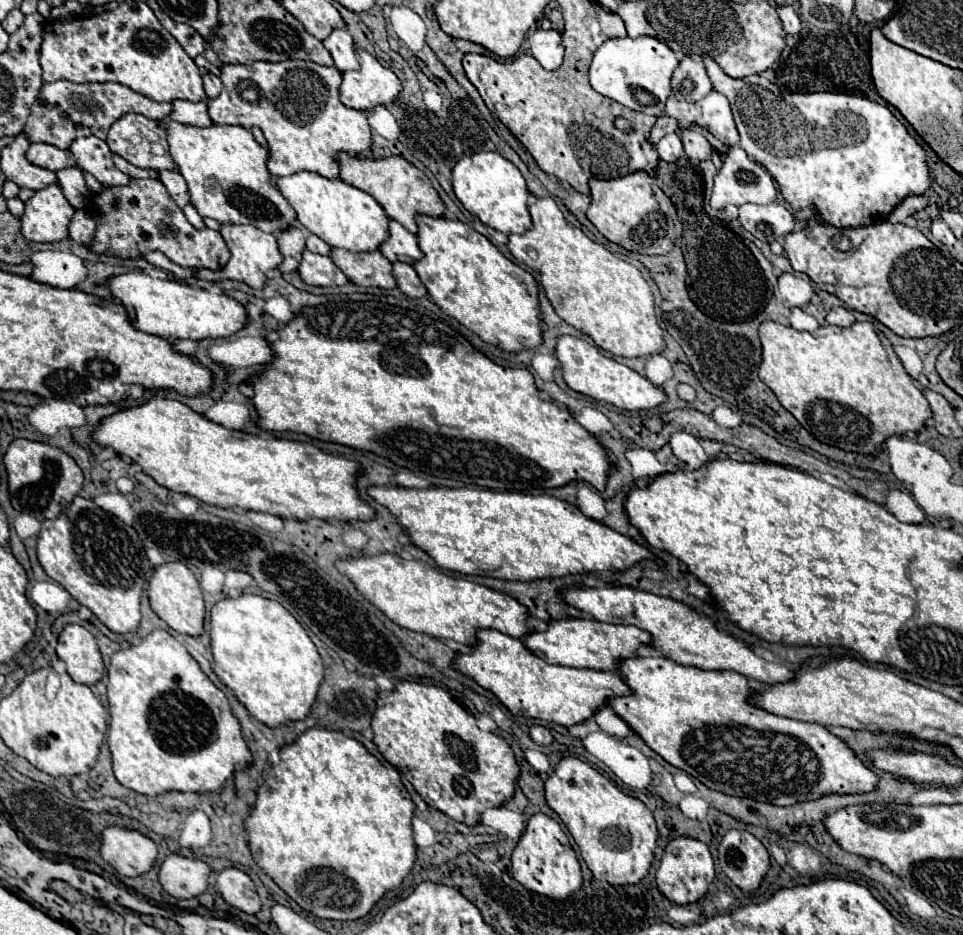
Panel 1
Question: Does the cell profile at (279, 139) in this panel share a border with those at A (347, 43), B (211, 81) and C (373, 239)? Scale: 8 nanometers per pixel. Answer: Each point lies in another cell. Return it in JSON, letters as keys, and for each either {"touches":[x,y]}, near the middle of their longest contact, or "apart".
{"A":{"touches":[337,69]},"B":{"touches":[220,91]},"C":{"touches":[310,172]}}

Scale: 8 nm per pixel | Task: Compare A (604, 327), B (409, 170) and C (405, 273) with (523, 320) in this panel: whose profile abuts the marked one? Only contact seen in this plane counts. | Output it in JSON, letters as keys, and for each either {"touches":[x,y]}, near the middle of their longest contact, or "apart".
{"A":{"touches":[529,271]},"B":{"touches":[428,216]},"C":{"touches":[420,279]}}

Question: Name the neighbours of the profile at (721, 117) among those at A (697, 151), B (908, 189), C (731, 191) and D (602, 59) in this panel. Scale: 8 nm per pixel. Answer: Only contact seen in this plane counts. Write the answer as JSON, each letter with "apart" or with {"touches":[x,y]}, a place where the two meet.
{"A":{"touches":[701,132]},"B":{"touches":[731,112]},"C":{"touches":[732,147]},"D":{"touches":[664,104]}}

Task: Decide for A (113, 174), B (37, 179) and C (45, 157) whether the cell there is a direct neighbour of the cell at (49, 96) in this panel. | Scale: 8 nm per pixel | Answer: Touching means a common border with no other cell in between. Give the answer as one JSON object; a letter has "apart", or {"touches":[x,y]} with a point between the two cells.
{"A":{"touches":[85,136]},"B":{"touches":[27,135]},"C":{"touches":[50,144]}}

